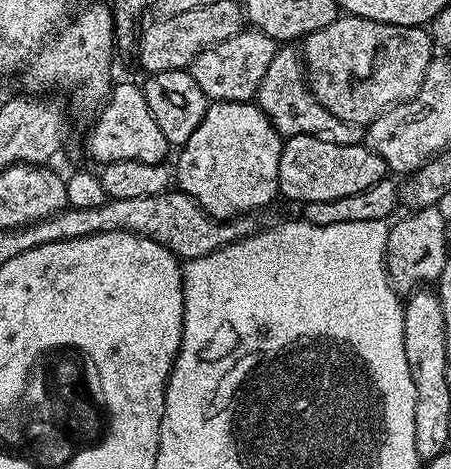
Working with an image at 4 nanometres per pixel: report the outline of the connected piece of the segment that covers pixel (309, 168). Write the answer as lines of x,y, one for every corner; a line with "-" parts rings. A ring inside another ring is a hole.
291,136
281,146
277,191
282,197
301,200
300,203
306,205
359,194
359,190
375,186
375,182
386,179
386,176
383,158
379,158
379,154
372,152
364,143
339,146
314,136

